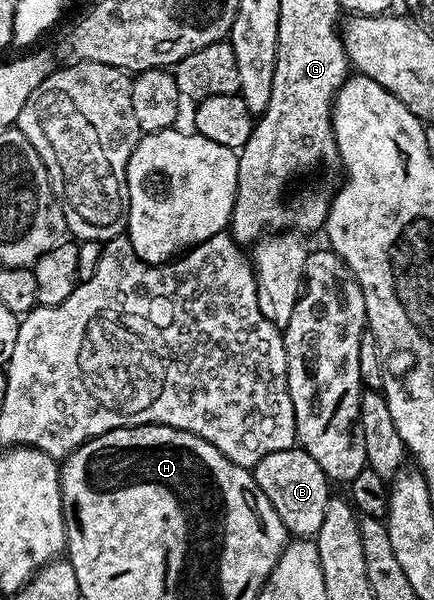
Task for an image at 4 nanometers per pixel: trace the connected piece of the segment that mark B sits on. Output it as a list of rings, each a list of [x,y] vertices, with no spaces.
[[[293,448],[282,452],[270,452],[270,456],[262,456],[256,466],[251,467],[252,478],[262,488],[266,500],[274,504],[274,512],[282,520],[289,535],[300,540],[311,539],[322,528],[322,512],[326,512],[326,504],[330,497],[329,478],[318,468],[314,456],[305,450]]]

